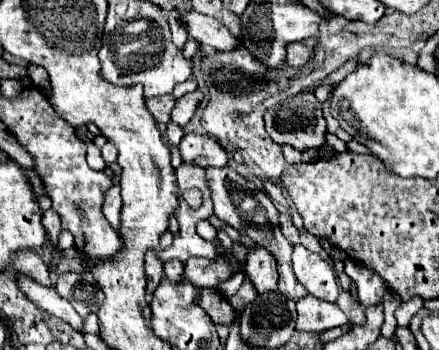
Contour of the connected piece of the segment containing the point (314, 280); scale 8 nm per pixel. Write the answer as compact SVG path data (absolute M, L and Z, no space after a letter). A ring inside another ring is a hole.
M303 245L293 247L291 265L297 281L317 299L337 301L339 287L335 279L335 269L321 255L307 251Z

